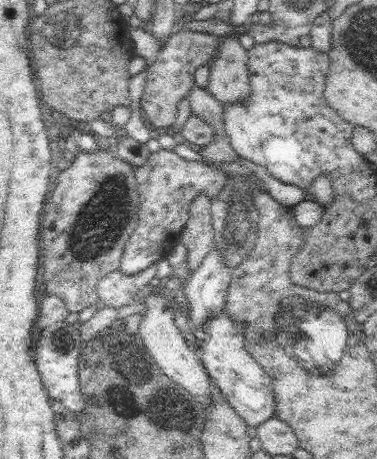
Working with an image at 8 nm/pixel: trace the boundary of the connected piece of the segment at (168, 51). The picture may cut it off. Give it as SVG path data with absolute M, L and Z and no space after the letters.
M183 30L167 38L165 46L155 54L155 60L151 66L147 66L147 78L145 78L145 90L141 94L141 112L147 122L151 122L159 132L163 132L167 126L175 122L177 114L177 102L187 100L191 86L195 86L195 72L201 66L209 66L213 56L217 54L217 48L221 46L223 38Z

